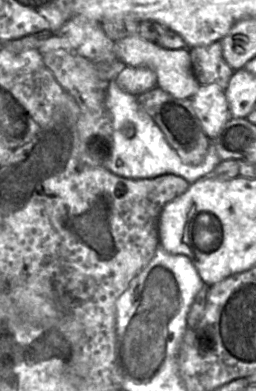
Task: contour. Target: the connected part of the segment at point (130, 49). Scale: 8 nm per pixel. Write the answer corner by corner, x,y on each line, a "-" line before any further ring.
137,34
116,41
115,55
117,59
130,67
152,69
157,75
158,86
177,98
192,98
201,86
195,76
191,52
188,48
167,49

